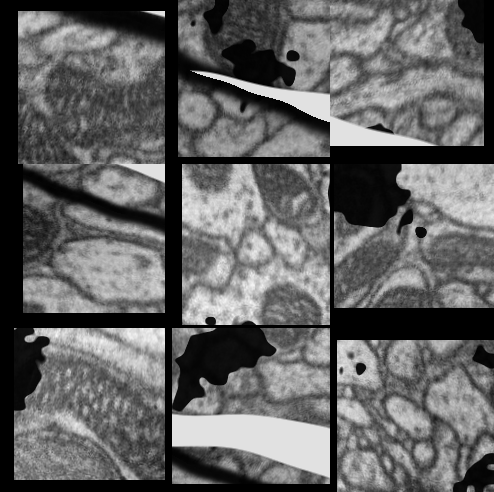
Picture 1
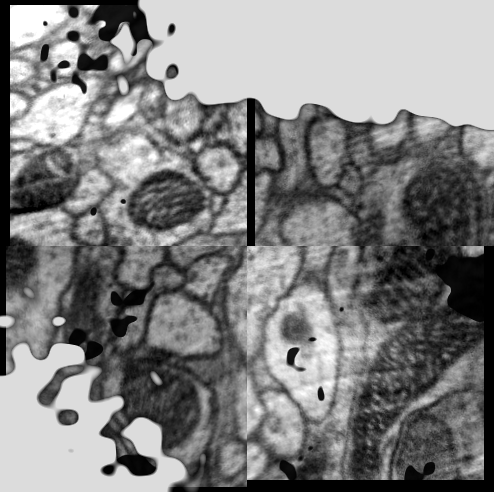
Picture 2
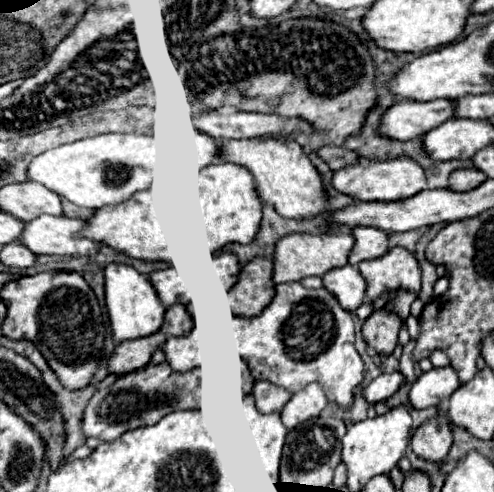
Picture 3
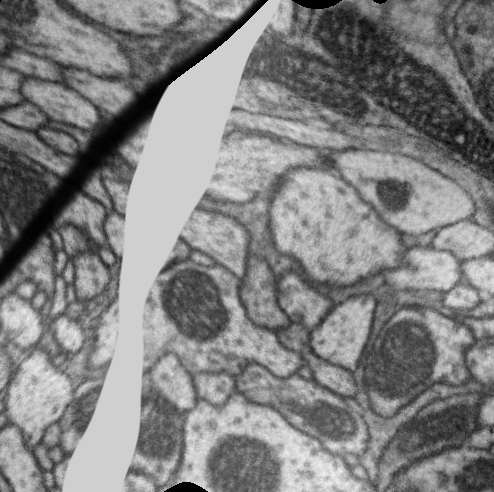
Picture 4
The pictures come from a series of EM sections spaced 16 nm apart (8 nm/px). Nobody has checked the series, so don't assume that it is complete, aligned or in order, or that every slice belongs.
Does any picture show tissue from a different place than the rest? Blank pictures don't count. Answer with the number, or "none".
none

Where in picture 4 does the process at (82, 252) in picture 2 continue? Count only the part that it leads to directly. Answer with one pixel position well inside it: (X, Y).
(314, 409)

